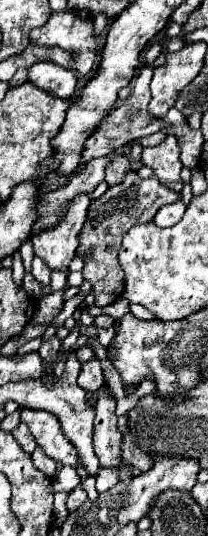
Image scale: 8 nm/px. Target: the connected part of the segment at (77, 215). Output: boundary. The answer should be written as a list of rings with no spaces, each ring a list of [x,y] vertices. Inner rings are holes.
[[[81,193],[75,197],[75,201],[69,201],[63,207],[65,211],[59,219],[59,225],[43,229],[43,233],[35,233],[31,237],[35,255],[39,255],[51,269],[67,271],[71,259],[75,257],[75,249],[79,245],[77,233],[85,223],[89,197],[91,193]]]

